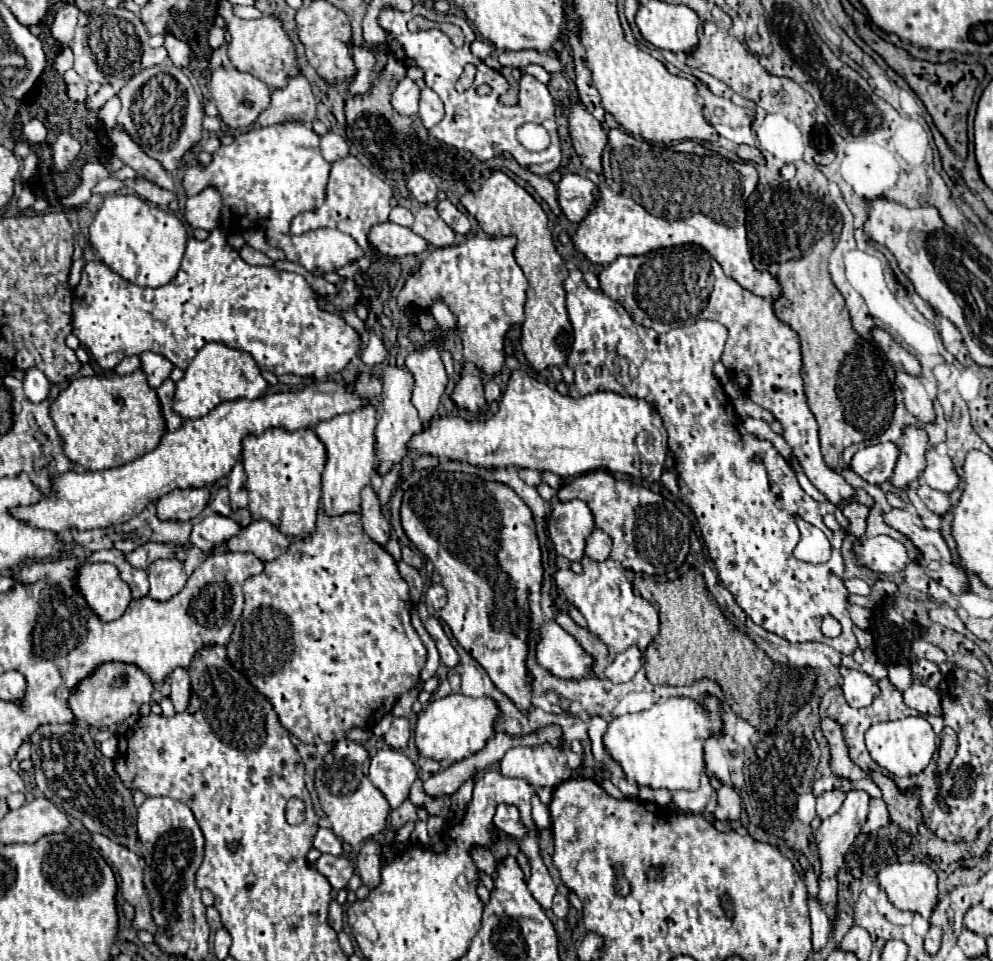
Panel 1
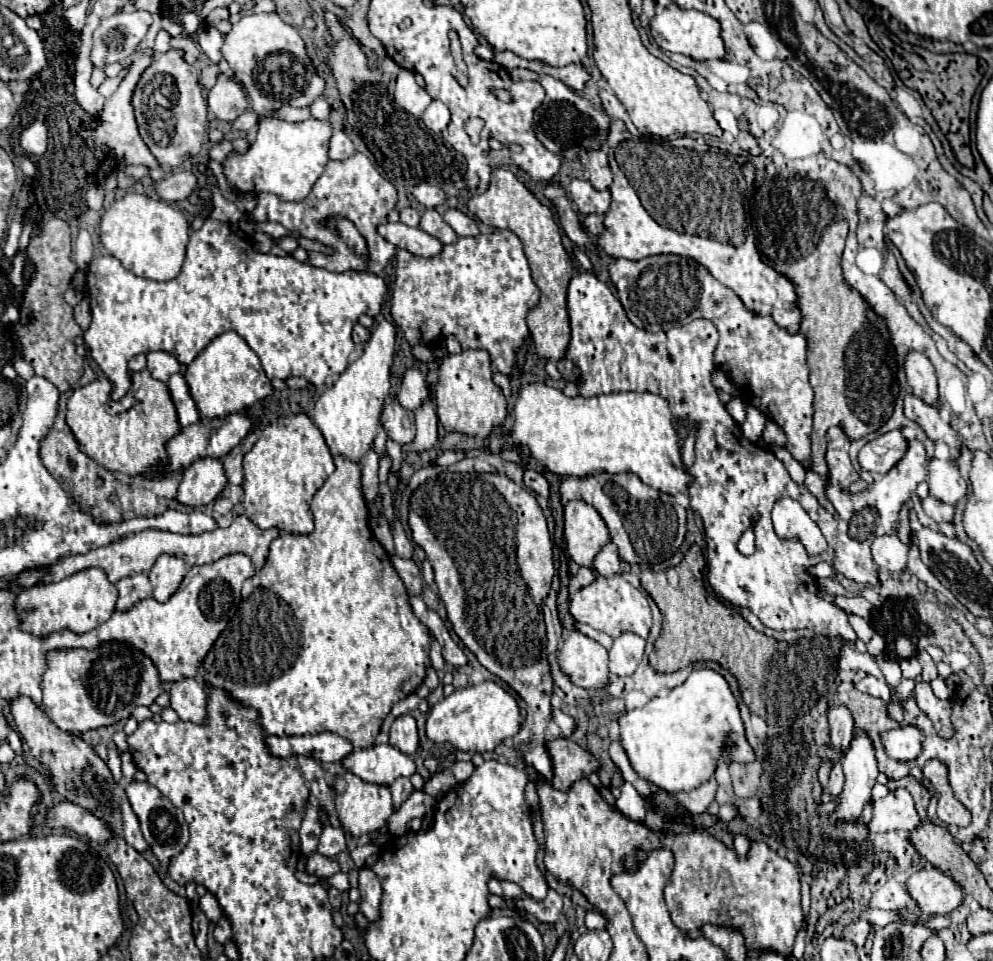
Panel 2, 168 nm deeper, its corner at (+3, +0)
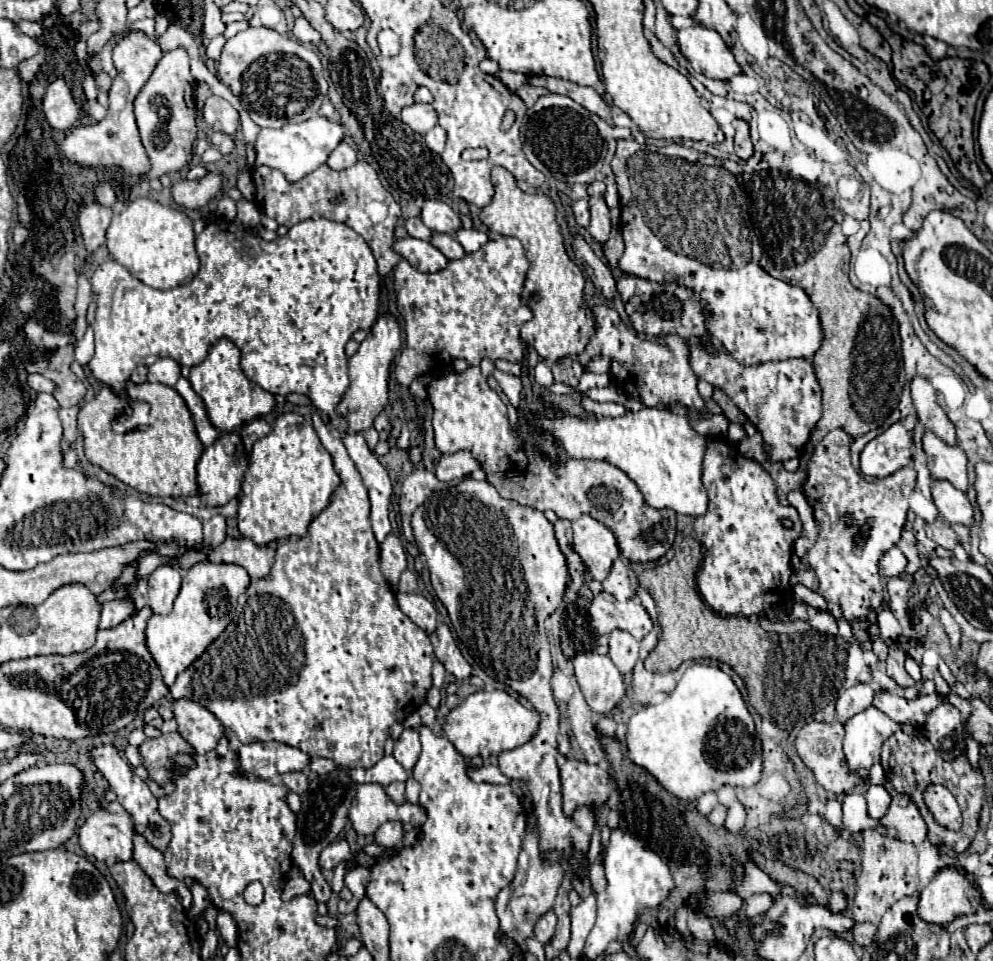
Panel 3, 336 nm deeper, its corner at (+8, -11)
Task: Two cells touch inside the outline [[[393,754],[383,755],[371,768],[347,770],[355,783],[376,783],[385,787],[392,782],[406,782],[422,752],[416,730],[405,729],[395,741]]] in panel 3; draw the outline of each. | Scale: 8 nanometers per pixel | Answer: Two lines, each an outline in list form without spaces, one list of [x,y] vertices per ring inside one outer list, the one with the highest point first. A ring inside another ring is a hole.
[[[405,729],[395,741],[393,749],[393,756],[407,773],[412,773],[412,768],[415,766],[419,756],[422,752],[421,741],[416,730]]]
[[[383,755],[381,760],[378,760],[377,764],[371,768],[354,768],[347,771],[355,783],[376,783],[383,787],[392,782],[406,782],[411,775],[393,755]]]

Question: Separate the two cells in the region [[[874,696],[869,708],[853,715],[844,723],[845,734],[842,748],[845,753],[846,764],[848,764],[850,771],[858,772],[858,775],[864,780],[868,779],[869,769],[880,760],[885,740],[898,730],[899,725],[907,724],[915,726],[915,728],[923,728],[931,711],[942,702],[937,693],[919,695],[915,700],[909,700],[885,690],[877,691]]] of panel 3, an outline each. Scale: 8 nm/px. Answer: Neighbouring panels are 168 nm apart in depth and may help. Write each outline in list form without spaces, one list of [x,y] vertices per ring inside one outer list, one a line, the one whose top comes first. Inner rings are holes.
[[[885,690],[877,691],[874,696],[872,706],[884,712],[898,724],[907,724],[915,728],[923,728],[931,711],[942,702],[937,693],[919,695],[915,700],[909,700]]]
[[[870,705],[844,723],[842,748],[850,771],[867,780],[870,768],[880,760],[883,744],[898,730],[897,722]]]

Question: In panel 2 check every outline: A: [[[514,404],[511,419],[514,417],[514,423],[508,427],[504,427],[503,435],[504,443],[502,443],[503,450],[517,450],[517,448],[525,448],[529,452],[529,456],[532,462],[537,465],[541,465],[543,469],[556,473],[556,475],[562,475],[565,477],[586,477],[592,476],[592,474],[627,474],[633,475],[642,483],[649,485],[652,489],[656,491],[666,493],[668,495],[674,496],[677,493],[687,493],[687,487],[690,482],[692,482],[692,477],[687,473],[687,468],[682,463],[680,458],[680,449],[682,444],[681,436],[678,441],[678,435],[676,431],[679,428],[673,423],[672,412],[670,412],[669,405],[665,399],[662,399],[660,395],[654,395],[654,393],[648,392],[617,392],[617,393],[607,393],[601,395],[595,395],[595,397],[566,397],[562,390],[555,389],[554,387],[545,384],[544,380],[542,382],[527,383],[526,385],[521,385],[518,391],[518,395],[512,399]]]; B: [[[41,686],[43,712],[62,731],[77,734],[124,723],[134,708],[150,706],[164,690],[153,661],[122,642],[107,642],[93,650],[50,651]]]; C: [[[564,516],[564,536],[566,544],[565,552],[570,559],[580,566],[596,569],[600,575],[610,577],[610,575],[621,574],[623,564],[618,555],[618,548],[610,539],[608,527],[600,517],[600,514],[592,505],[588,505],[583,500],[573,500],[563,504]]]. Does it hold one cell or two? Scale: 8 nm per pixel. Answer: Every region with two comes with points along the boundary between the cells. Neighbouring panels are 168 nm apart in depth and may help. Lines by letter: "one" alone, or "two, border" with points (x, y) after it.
A: one
B: one
C: two, border (610, 541), (606, 542), (593, 557), (593, 567)

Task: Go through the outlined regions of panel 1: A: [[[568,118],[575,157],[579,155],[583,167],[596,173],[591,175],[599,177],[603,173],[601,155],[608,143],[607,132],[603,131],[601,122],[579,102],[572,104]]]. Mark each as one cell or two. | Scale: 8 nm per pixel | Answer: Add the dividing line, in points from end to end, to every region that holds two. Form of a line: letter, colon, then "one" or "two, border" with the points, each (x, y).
A: one

